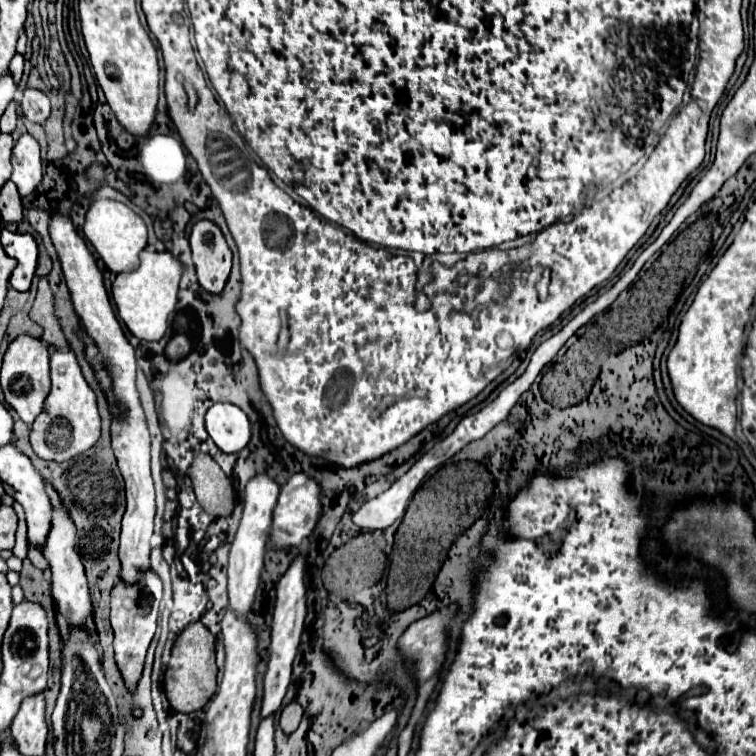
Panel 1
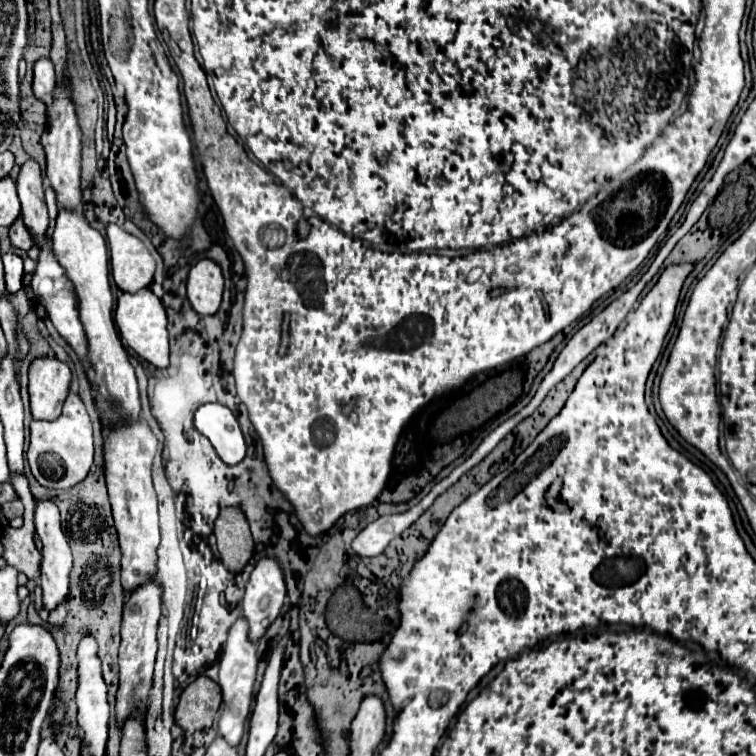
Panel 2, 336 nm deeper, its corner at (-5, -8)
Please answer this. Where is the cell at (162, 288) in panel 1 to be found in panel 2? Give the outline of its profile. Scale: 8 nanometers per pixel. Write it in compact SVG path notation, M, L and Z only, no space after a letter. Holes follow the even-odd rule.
M142 289L138 293L122 293L118 297L114 323L120 331L120 337L126 341L128 347L132 347L142 359L152 363L158 369L168 367L168 319L162 301L148 289Z

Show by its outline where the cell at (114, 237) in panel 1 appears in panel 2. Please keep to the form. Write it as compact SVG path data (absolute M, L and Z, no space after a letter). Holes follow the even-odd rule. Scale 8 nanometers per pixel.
M108 225L110 271L122 291L136 293L152 283L154 259L144 243L118 225Z

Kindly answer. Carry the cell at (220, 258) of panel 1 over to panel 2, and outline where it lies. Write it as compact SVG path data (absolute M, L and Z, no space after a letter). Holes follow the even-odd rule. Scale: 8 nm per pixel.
M198 261L188 273L188 301L200 315L214 315L220 307L224 291L222 269L210 261Z

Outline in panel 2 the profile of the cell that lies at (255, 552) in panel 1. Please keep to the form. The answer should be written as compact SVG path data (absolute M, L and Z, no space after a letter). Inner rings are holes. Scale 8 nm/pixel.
M240 617L228 633L228 641L224 645L224 657L222 657L222 663L220 663L220 675L218 675L218 685L222 687L222 699L224 699L224 713L220 715L220 721L218 721L218 735L224 737L234 747L242 739L244 721L250 713L256 667L258 667L256 643L252 643L248 639L248 623L246 623L244 617Z

